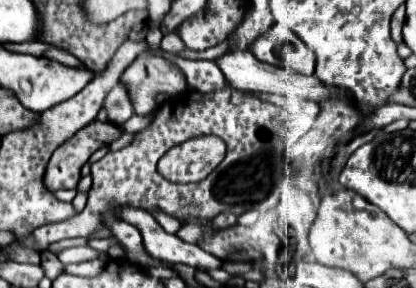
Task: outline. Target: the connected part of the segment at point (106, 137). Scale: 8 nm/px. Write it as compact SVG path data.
M91 121L89 125L81 127L71 139L67 139L61 147L57 147L51 156L43 180L47 189L52 192L59 191L59 189L77 189L77 181L81 177L81 167L87 163L87 159L97 149L109 147L109 143L113 143L119 137L121 137L119 127L109 121Z

